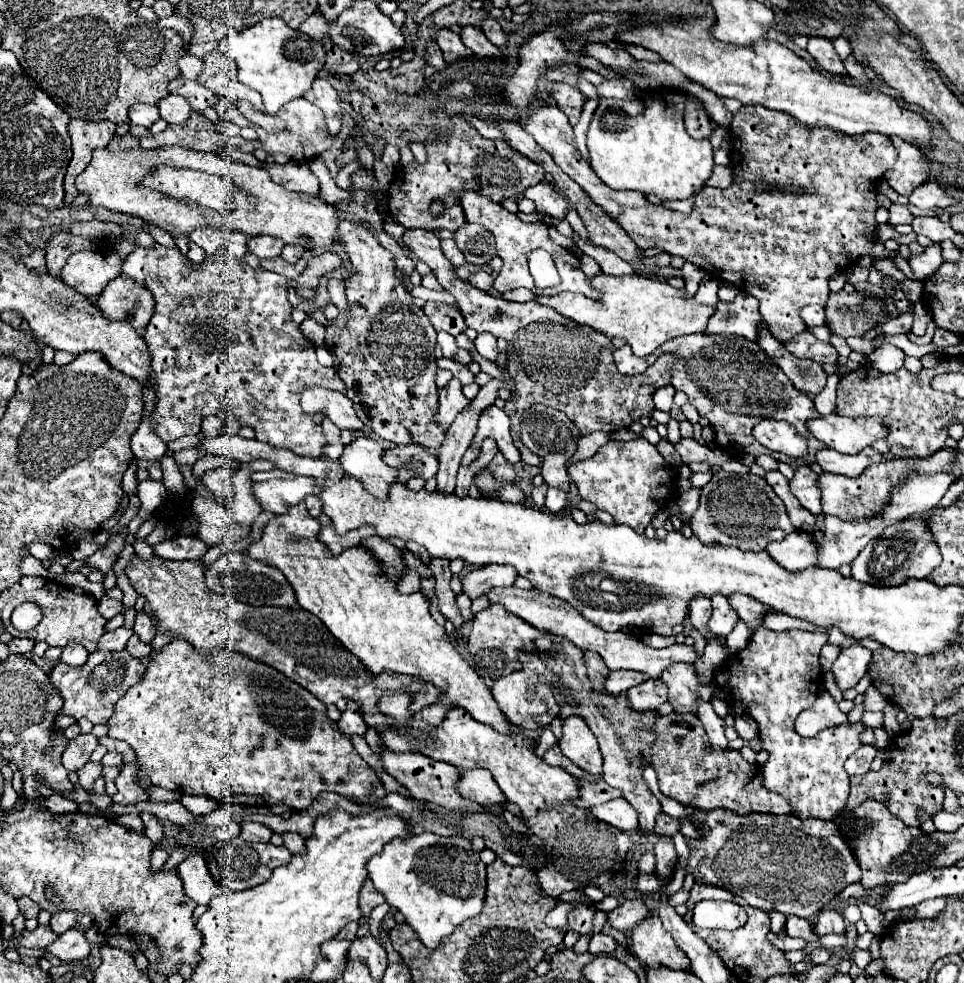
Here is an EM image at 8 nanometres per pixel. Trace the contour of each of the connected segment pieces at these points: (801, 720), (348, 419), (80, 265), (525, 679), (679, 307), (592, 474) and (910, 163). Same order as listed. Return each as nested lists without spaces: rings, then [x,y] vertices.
[[[822,690],[814,704],[796,718],[796,732],[800,736],[816,736],[824,728],[834,728],[846,722],[847,715],[841,712],[834,698]]]
[[[306,388],[300,396],[300,404],[304,412],[318,412],[324,410],[326,416],[340,428],[340,430],[362,430],[364,424],[354,412],[352,402],[334,390],[326,388]]]
[[[114,248],[110,252],[80,250],[68,258],[62,282],[86,298],[96,298],[110,280],[122,274],[122,262],[124,258]]]
[[[522,652],[520,662],[522,662],[522,670],[512,672],[510,676],[502,676],[494,682],[492,696],[498,702],[498,708],[502,710],[502,714],[512,724],[516,724],[524,730],[546,728],[558,716],[558,706],[556,706],[556,700],[552,694],[552,672],[544,664],[544,660],[538,658],[536,654]]]
[[[598,274],[592,278],[592,286],[602,292],[600,300],[590,300],[582,294],[560,292],[554,296],[536,296],[536,302],[554,308],[558,314],[588,324],[590,328],[606,334],[608,338],[624,338],[636,356],[652,354],[666,340],[696,334],[706,330],[708,318],[714,314],[714,306],[704,306],[688,296],[686,290],[672,288],[670,284],[646,278],[646,276],[606,276]]]
[[[644,438],[608,442],[592,458],[570,464],[568,474],[584,500],[592,502],[600,510],[606,510],[618,524],[626,524],[640,534],[674,494],[674,466],[670,466],[656,446]]]
[[[890,138],[898,150],[898,162],[884,174],[886,182],[902,196],[910,196],[914,188],[928,182],[928,166],[924,166],[922,150],[910,146],[902,138]]]

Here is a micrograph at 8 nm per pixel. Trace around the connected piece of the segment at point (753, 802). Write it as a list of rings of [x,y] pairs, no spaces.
[[[672,712],[656,722],[654,732],[658,734],[658,740],[652,746],[652,766],[658,774],[658,784],[664,796],[678,800],[690,810],[726,808],[736,814],[792,814],[792,804],[788,804],[786,798],[764,790],[764,784],[758,782],[760,766],[748,764],[736,750],[708,750],[710,740],[698,716]]]

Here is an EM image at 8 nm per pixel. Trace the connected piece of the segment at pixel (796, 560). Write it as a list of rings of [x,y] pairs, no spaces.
[[[793,532],[782,541],[774,541],[766,547],[772,558],[792,572],[806,570],[816,564],[818,542],[806,532]]]

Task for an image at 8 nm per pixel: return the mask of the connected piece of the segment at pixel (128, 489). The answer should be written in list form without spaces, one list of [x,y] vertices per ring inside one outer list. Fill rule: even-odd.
[[[136,458],[130,462],[126,474],[124,474],[124,482],[122,482],[122,488],[124,488],[124,493],[128,496],[136,494],[138,490],[138,478],[136,478],[136,470],[138,470],[138,464],[136,464]]]

